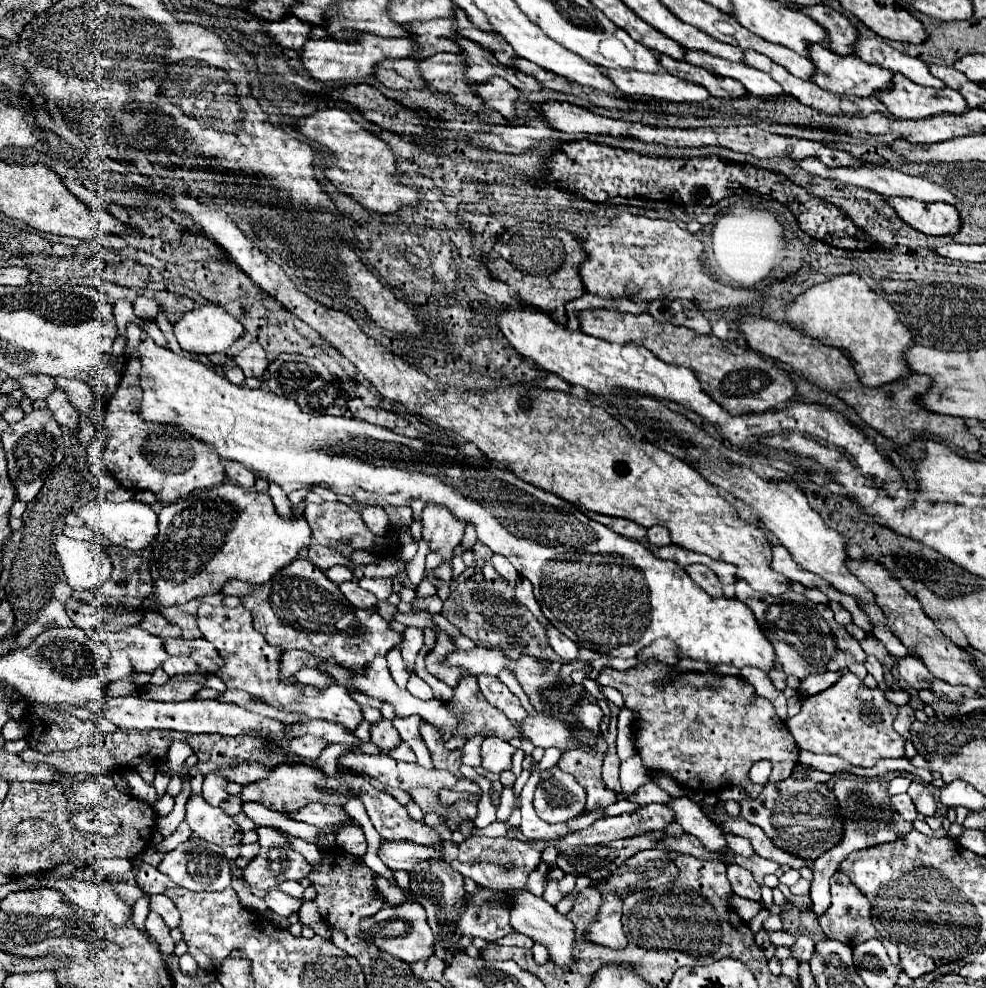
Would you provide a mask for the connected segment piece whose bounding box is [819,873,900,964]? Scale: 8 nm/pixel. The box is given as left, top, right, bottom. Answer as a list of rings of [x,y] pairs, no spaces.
[[[835,873],[831,877],[831,905],[825,911],[825,915],[819,917],[819,925],[821,925],[821,929],[825,931],[825,935],[829,939],[848,943],[851,946],[863,943],[867,939],[879,939],[886,947],[891,962],[896,964],[900,960],[897,945],[881,937],[873,929],[873,923],[871,923],[871,903],[867,901],[867,897],[859,895],[859,889],[843,873]]]

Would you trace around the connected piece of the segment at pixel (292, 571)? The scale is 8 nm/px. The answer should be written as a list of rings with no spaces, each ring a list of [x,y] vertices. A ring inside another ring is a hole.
[[[295,559],[291,565],[281,569],[277,575],[273,575],[271,581],[257,587],[253,593],[243,597],[243,605],[253,613],[253,627],[265,637],[269,645],[279,645],[281,649],[305,649],[313,653],[319,659],[333,657],[341,667],[345,669],[363,669],[375,655],[387,655],[389,649],[401,643],[401,635],[393,629],[389,629],[387,621],[377,615],[369,613],[365,609],[351,607],[339,587],[325,577],[325,573],[315,567],[309,559]]]

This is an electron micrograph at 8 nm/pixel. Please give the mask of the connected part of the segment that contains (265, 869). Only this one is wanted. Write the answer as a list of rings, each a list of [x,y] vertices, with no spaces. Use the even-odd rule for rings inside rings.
[[[259,827],[259,855],[243,869],[245,879],[255,889],[279,887],[283,881],[301,881],[311,873],[311,865],[291,847],[289,837],[275,827]]]

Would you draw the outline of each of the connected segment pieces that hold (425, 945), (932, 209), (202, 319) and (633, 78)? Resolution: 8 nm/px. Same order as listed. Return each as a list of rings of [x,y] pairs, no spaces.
[[[407,903],[401,907],[389,907],[385,905],[383,911],[377,911],[375,915],[361,919],[361,935],[375,943],[381,951],[405,961],[405,963],[415,963],[421,959],[427,959],[433,955],[433,933],[431,927],[427,925],[427,915],[425,909],[419,903]]]
[[[899,197],[885,199],[905,223],[925,235],[953,235],[959,231],[959,213],[949,203],[923,203]]]
[[[213,303],[185,313],[175,323],[175,337],[181,349],[199,355],[227,351],[243,331],[243,325],[235,317]]]
[[[599,67],[603,75],[607,75],[625,95],[647,95],[659,101],[685,101],[685,103],[701,103],[709,97],[705,87],[697,83],[687,83],[675,75],[651,75],[643,71],[611,71],[607,67]]]

